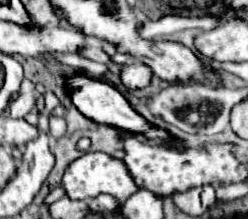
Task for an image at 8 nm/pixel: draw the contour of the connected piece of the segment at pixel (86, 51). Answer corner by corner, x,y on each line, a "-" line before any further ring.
87,38
85,46
81,46
77,50
77,54
83,58
89,58
89,60
95,60
95,62
109,62
109,56
101,50
101,44
93,38

